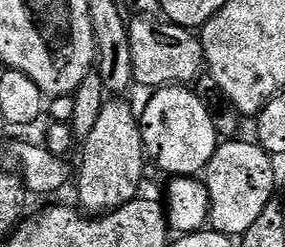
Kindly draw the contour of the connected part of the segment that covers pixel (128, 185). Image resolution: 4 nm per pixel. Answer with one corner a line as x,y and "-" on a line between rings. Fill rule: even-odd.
122,98
105,101
96,126
92,127
92,132
81,141
80,148
81,146
82,161
76,164
77,203
87,213
105,214
139,195
138,187
142,184
148,157
146,147
142,144
139,117
135,109
133,112

